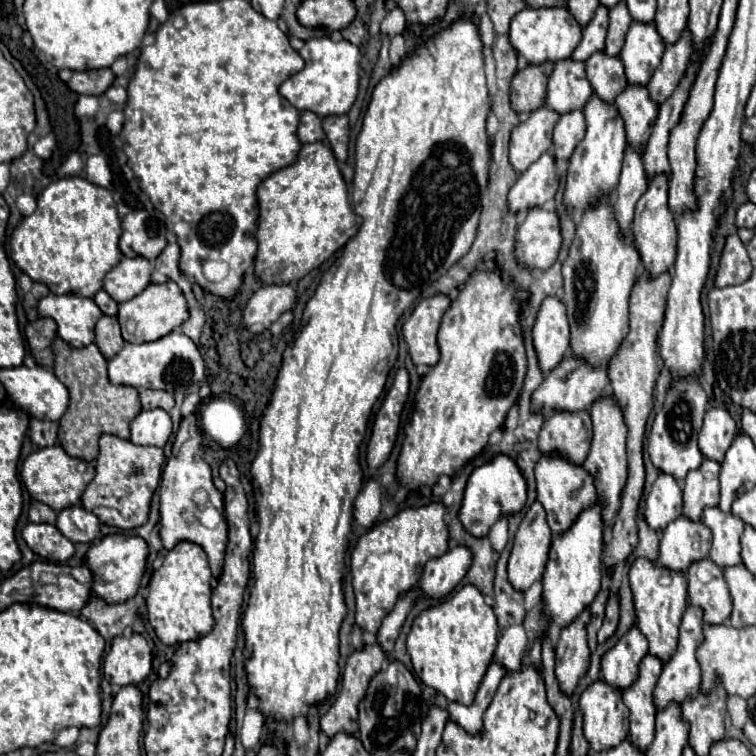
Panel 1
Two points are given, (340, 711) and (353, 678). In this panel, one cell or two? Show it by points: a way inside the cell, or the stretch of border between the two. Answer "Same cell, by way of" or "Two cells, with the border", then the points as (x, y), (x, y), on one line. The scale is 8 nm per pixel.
Same cell, by way of (354, 698)

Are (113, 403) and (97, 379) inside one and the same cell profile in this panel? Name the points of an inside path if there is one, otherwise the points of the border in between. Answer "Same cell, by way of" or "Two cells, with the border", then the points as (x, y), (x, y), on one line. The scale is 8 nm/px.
Same cell, by way of (106, 405)

